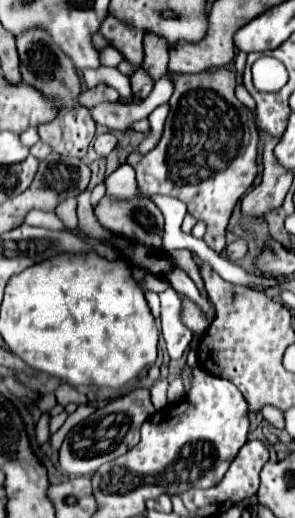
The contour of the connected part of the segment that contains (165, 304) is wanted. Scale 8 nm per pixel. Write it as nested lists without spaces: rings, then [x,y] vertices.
[[[172,287],[159,294],[161,306],[161,332],[163,338],[167,342],[167,352],[171,356],[171,360],[181,360],[185,350],[191,344],[191,330],[187,330],[187,326],[183,326],[181,320],[181,298],[178,292]]]

